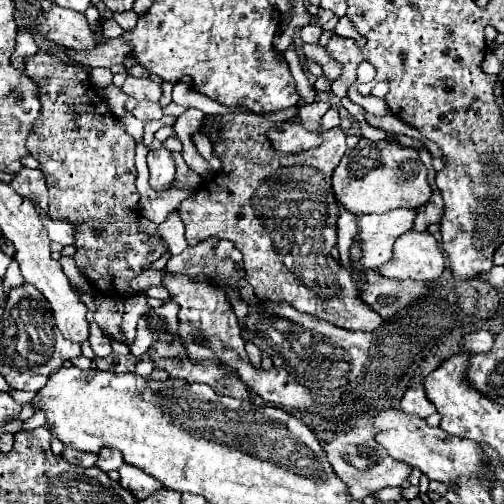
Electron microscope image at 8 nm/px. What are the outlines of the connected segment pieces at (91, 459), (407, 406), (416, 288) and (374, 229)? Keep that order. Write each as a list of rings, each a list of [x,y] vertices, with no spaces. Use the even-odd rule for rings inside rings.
[[[66,446],[66,448],[64,448],[64,452],[62,452],[62,456],[64,456],[68,462],[78,464],[78,466],[84,466],[84,468],[94,466],[94,464],[96,464],[96,460],[98,460],[98,456],[96,456],[96,454],[92,454],[92,452],[80,452],[80,450],[72,448],[72,446]]]
[[[414,384],[412,388],[408,388],[408,392],[404,394],[400,406],[402,406],[404,412],[416,414],[420,418],[426,418],[426,416],[430,416],[430,414],[436,412],[436,408],[432,406],[432,402],[428,402],[422,384]]]
[[[376,272],[368,274],[364,286],[360,286],[364,302],[368,302],[382,318],[394,318],[398,312],[406,310],[416,298],[424,296],[426,282],[414,280],[390,280]]]
[[[414,208],[362,216],[358,222],[362,238],[362,264],[366,268],[380,268],[388,262],[392,258],[396,238],[414,230],[414,218]]]

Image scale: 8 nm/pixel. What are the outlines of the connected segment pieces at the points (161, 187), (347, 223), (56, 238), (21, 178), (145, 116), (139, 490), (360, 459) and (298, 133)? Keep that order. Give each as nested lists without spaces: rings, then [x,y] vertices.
[[[164,146],[160,150],[148,152],[148,168],[150,168],[150,186],[154,192],[164,192],[174,182],[174,160],[170,150]]]
[[[342,206],[340,208],[340,216],[338,216],[338,251],[340,254],[340,260],[342,260],[342,266],[350,270],[350,256],[348,256],[348,250],[350,250],[350,244],[352,244],[352,238],[357,233],[357,222],[354,214]]]
[[[42,214],[42,222],[44,222],[44,226],[48,230],[48,238],[52,242],[60,242],[62,246],[68,246],[68,244],[74,242],[74,238],[72,238],[72,226],[68,222],[54,222],[54,220],[50,220],[44,214]]]
[[[22,168],[24,172],[18,172],[11,181],[13,188],[18,189],[18,194],[34,200],[38,208],[42,208],[44,214],[48,214],[48,184],[44,180],[44,174],[39,169]]]
[[[140,102],[132,114],[142,120],[142,122],[148,122],[148,120],[156,120],[156,118],[162,118],[162,108],[160,104],[154,104],[154,102]]]
[[[122,464],[120,466],[120,484],[128,490],[132,490],[132,494],[136,494],[136,498],[148,498],[150,494],[154,494],[156,490],[162,488],[162,484],[148,476],[144,470],[136,468],[136,466],[130,466],[130,464]]]
[[[360,424],[352,430],[348,430],[346,434],[338,436],[336,440],[322,444],[322,450],[328,456],[328,462],[332,464],[334,472],[338,474],[338,478],[348,486],[348,492],[352,494],[352,498],[356,500],[364,500],[368,494],[378,492],[386,486],[402,486],[402,482],[408,480],[412,466],[400,460],[394,460],[384,446],[380,446],[376,442],[378,430],[370,424]]]
[[[280,124],[272,128],[268,138],[280,152],[300,152],[300,150],[308,150],[320,144],[318,134],[312,134],[304,130],[302,126],[294,126],[294,124],[286,124],[286,126]]]

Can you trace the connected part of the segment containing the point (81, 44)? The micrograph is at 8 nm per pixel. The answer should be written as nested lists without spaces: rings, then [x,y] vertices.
[[[56,4],[50,12],[40,12],[31,26],[35,32],[46,35],[50,40],[56,40],[76,52],[94,50],[98,46],[98,40],[86,16],[74,10],[60,8]]]

